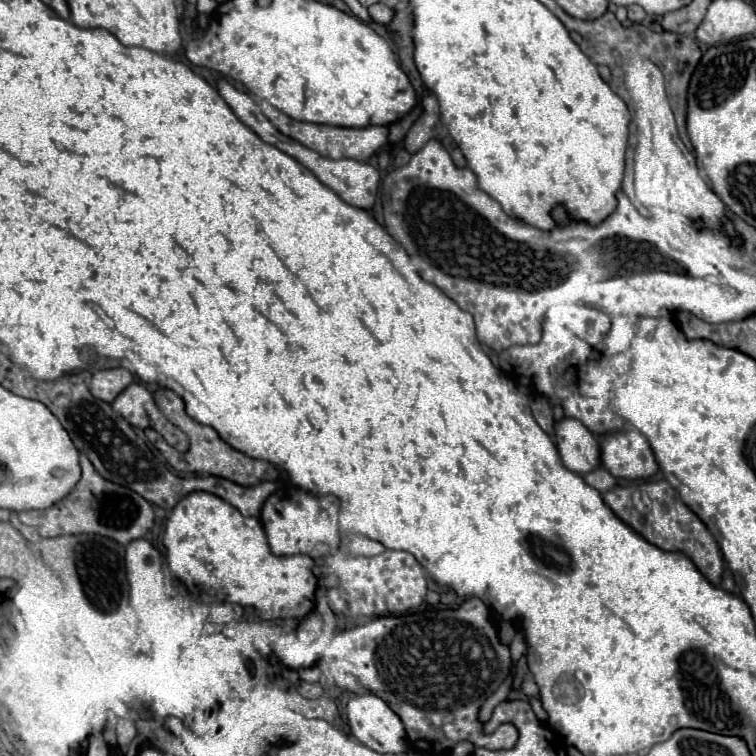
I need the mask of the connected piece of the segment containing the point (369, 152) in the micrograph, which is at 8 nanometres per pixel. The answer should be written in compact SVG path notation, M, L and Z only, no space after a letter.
M261 102L261 112L275 124L275 128L301 142L303 146L315 150L317 154L325 156L325 158L353 158L359 162L369 160L383 144L387 144L387 136L389 136L389 128L387 126L367 126L367 128L339 128L339 126L323 126L323 124L311 124L311 122L297 122L291 120L289 116L285 116L283 112L279 112L277 108L271 108L271 104Z

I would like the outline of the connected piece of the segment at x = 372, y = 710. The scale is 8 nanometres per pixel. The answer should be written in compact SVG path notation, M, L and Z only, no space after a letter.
M375 694L349 700L347 720L351 734L375 752L405 754L409 750L401 718Z

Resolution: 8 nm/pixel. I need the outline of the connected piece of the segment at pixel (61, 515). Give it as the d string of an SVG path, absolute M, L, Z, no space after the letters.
M81 454L81 468L83 468L83 476L67 498L45 510L19 512L21 522L33 526L43 538L61 536L61 534L99 534L113 538L119 544L129 544L131 540L143 538L145 532L155 522L153 506L137 492L113 484L103 476L99 476L99 472L93 468L93 464L85 454Z

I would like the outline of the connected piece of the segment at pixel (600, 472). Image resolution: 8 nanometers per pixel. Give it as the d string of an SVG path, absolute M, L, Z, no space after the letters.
M597 468L597 470L593 470L593 472L589 472L589 474L585 474L583 476L583 480L589 484L589 486L593 486L597 492L609 492L611 488L615 488L615 478L605 470L605 468Z

